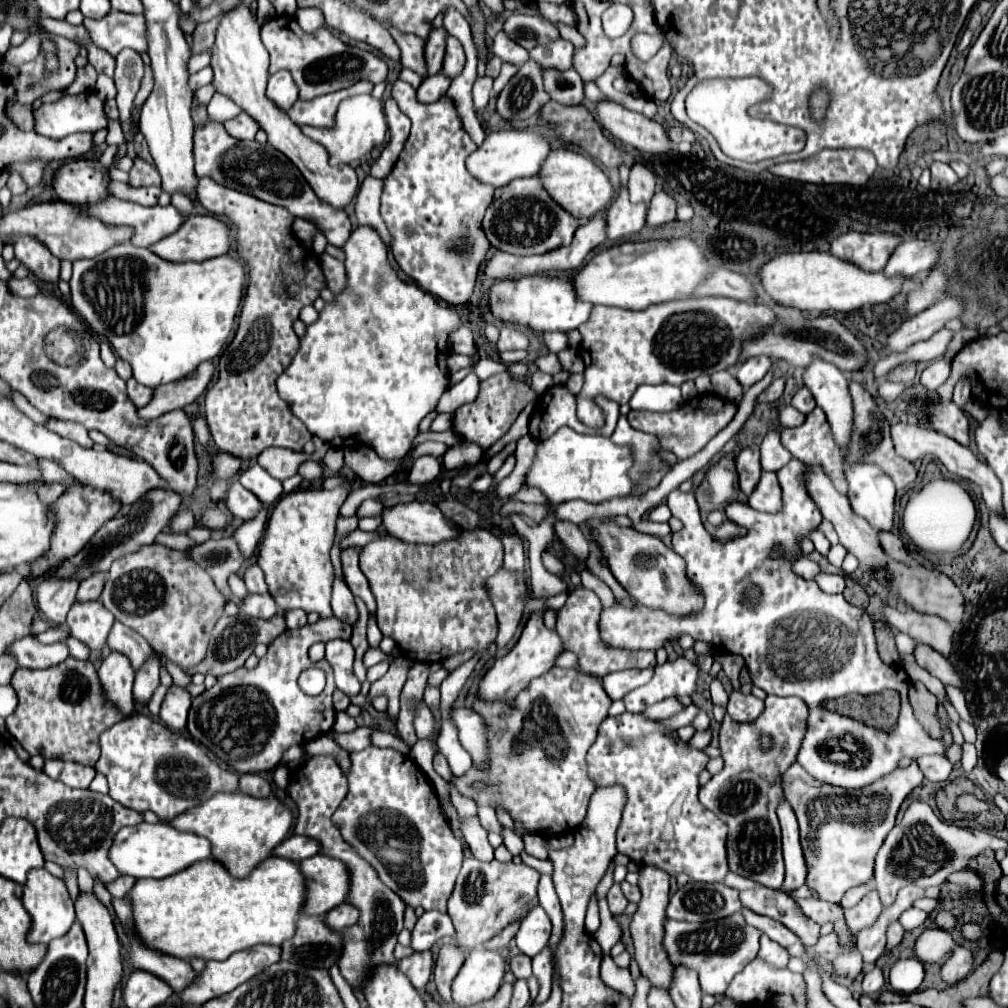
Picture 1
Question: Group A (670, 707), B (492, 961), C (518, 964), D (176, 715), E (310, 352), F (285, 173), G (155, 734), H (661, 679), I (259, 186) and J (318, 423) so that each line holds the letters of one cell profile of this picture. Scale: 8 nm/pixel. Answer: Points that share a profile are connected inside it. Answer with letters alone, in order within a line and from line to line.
A
B
C
D
E J
F I
G
H

